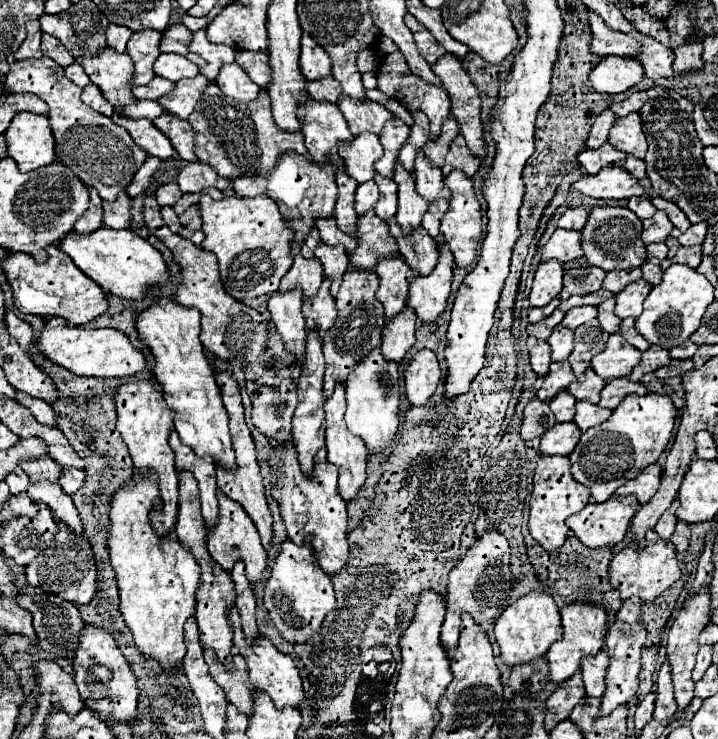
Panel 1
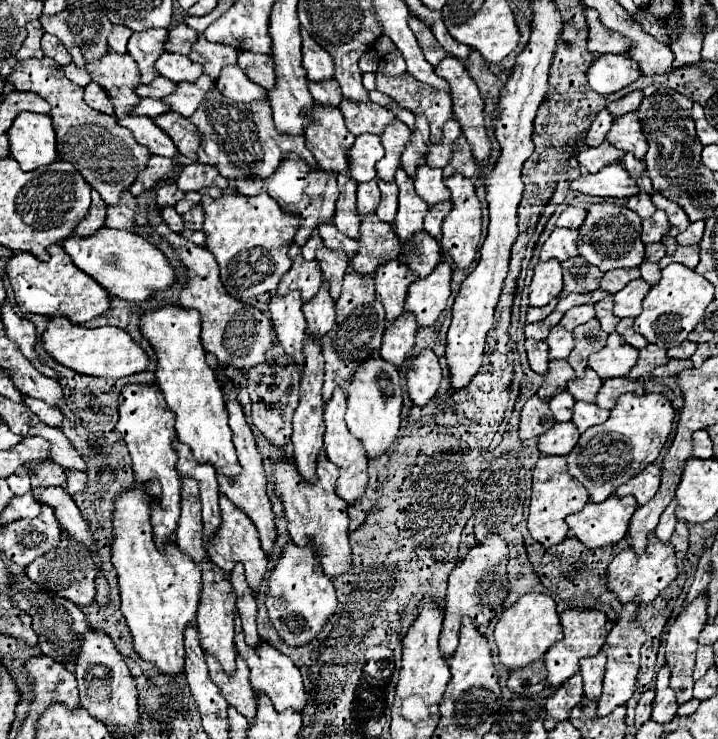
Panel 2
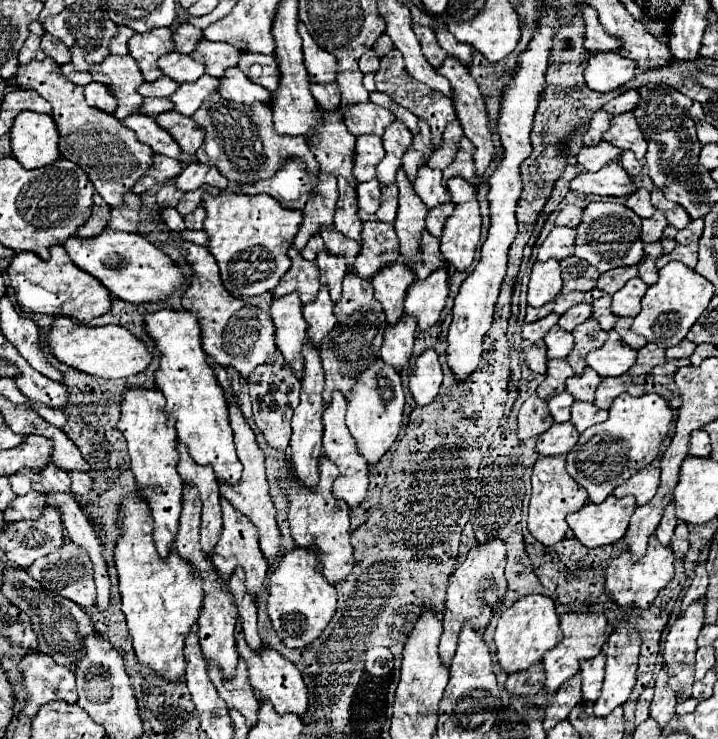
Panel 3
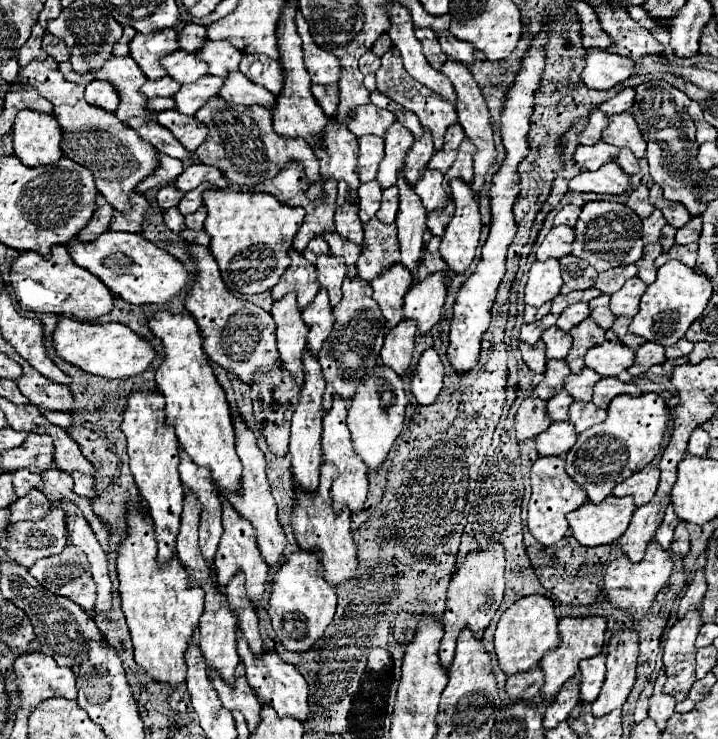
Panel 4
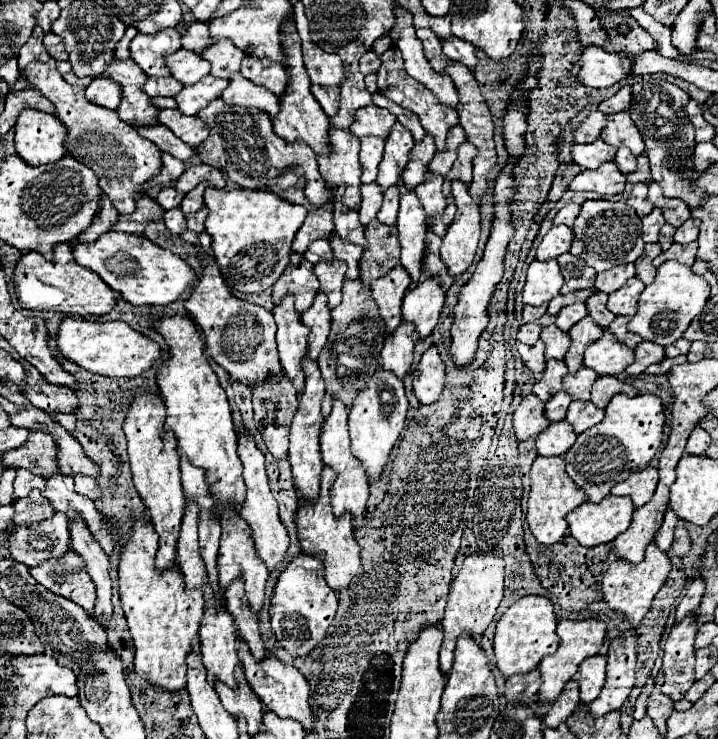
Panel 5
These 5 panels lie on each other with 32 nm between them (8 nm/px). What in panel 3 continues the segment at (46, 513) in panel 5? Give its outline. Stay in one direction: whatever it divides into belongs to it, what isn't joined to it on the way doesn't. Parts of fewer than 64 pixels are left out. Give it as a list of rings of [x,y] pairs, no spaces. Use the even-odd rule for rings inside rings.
[[[32,490],[26,496],[18,496],[4,512],[6,522],[18,522],[18,520],[38,520],[46,508],[46,496]]]

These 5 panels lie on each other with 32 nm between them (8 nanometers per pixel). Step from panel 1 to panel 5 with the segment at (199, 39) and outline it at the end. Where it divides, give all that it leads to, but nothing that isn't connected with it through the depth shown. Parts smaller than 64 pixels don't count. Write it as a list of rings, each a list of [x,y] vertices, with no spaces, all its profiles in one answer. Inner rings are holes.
[[[216,42],[202,56],[212,64],[212,76],[230,78],[240,72],[240,64],[246,54],[232,42]]]

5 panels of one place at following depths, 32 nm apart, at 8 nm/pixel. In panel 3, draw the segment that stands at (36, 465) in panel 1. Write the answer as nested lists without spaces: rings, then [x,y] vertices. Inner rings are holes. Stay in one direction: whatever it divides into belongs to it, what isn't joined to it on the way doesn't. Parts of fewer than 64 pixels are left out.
[[[48,464],[42,472],[40,472],[40,480],[34,486],[36,490],[50,494],[50,492],[70,492],[70,476],[68,472],[60,470],[54,464]]]

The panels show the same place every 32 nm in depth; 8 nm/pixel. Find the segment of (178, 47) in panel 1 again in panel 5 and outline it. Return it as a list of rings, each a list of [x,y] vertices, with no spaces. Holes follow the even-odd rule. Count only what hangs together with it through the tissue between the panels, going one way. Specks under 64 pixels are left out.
[[[194,22],[188,26],[188,30],[182,34],[182,48],[188,48],[188,50],[194,50],[198,54],[204,52],[204,48],[212,46],[212,36],[210,36],[210,30],[208,30],[208,24],[206,22]]]

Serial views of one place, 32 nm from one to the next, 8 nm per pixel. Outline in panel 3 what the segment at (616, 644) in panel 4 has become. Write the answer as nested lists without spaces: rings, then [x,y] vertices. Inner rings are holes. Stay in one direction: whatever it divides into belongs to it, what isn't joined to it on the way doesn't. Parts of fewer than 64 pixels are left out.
[[[626,620],[612,632],[612,636],[608,638],[606,646],[604,646],[604,654],[606,654],[606,678],[604,678],[604,686],[602,686],[602,694],[600,698],[594,702],[594,714],[596,716],[606,716],[610,714],[614,708],[622,706],[634,684],[636,684],[636,668],[638,668],[638,652],[640,652],[640,634],[634,626],[630,626]]]

